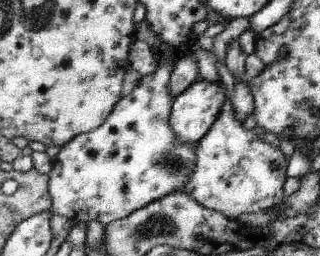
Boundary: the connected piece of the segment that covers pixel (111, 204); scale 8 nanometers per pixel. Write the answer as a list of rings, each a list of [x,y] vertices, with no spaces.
[[[177,57],[174,58],[174,62],[166,61],[159,64],[157,69],[152,74],[144,75],[139,83],[135,86],[130,94],[122,98],[117,102],[116,108],[109,114],[108,120],[104,124],[100,125],[97,129],[91,130],[87,133],[79,134],[74,137],[68,144],[61,146],[59,153],[53,160],[53,167],[50,173],[50,194],[53,197],[53,209],[51,210],[53,215],[60,215],[62,217],[71,218],[74,222],[89,223],[92,221],[98,221],[104,226],[110,225],[114,221],[118,221],[121,218],[128,217],[130,213],[136,212],[138,209],[149,205],[151,202],[160,200],[170,193],[178,191],[185,192],[185,186],[189,184],[191,172],[196,169],[197,164],[197,144],[185,144],[181,143],[177,139],[177,135],[174,134],[172,123],[169,121],[172,116],[173,96],[172,91],[169,90],[169,82],[172,80],[172,72],[174,64],[177,62]]]

